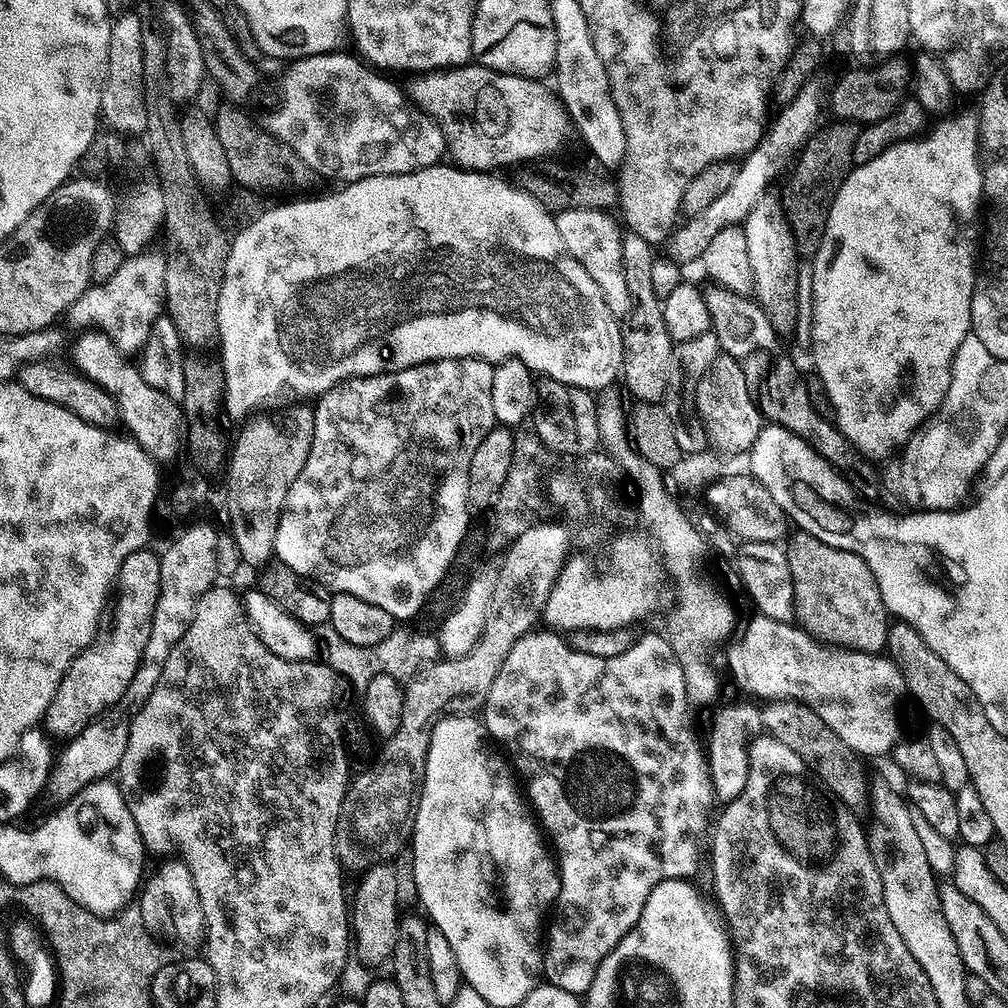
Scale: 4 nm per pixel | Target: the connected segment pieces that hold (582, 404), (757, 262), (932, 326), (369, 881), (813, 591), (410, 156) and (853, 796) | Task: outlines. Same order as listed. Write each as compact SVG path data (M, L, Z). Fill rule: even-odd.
M547 378L537 379L536 411L530 417L530 424L536 437L550 451L563 457L590 455L601 447L596 396L587 388L570 386Z
M765 194L754 206L754 210L750 210L742 227L746 234L746 251L750 253L752 292L756 303L772 317L773 321L791 321L796 315L798 251L784 217L781 201L776 198L771 200L771 195Z
M960 112L953 120L938 121L933 126L932 132L927 132L925 131L919 138L899 140L897 144L891 144L885 152L878 153L870 162L855 165L849 171L832 200L821 242L811 257L813 260L810 261L812 269L810 335L813 340L812 364L816 367L815 375L822 382L822 386L826 386L836 427L848 439L848 443L856 447L861 457L871 458L876 462L880 462L883 456L890 455L895 448L896 451L903 449L909 438L925 422L931 420L932 413L938 410L942 398L946 398L946 390L950 390L954 354L958 354L958 346L962 346L962 342L972 331L970 306L978 275L978 241L982 236L980 200L985 199L980 122L973 113L971 116L968 112Z
M381 862L363 869L360 885L350 896L350 940L354 945L354 956L361 965L373 966L391 961L394 942L398 942L398 926L402 915L402 904L397 900L394 870L391 863Z
M799 530L791 533L786 551L790 573L793 574L796 616L804 631L809 636L815 636L817 640L837 648L850 648L853 652L883 653L888 646L890 613L884 606L884 599L878 590L878 582L868 563L858 554L838 550L834 546L826 546L826 542L814 538L809 532Z
M337 50L291 61L278 80L280 105L262 120L263 127L275 140L294 150L305 169L313 168L320 176L340 180L336 182L406 174L441 163L446 156L446 145L444 131L435 117L410 102L405 89L403 92L398 85L391 84L387 75L381 74L363 59L352 56L347 56L344 50Z
M774 700L765 703L762 708L764 718L763 729L767 735L773 736L776 741L788 746L794 754L802 758L802 762L812 772L821 785L835 801L843 804L850 810L867 805L870 796L870 784L866 782L866 774L861 759L846 746L814 710L796 700Z

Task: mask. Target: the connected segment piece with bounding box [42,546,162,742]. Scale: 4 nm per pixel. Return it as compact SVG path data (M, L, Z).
M148 546L139 548L126 558L126 562L122 562L122 570L114 585L114 603L106 623L97 631L91 644L82 649L78 658L74 658L72 665L65 670L62 682L46 710L42 727L49 737L67 742L86 730L91 720L97 720L106 709L114 707L122 694L126 694L130 678L134 678L139 670L146 642L150 638L150 626L154 622L162 582L160 556L150 549Z

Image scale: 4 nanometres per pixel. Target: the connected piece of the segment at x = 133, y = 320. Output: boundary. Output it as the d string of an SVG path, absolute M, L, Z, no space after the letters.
M145 250L139 256L124 259L122 266L114 273L114 278L106 282L92 284L76 299L68 309L67 319L72 319L81 327L106 332L116 343L116 349L125 354L137 353L152 329L152 323L165 311L164 279L166 266L159 251Z

